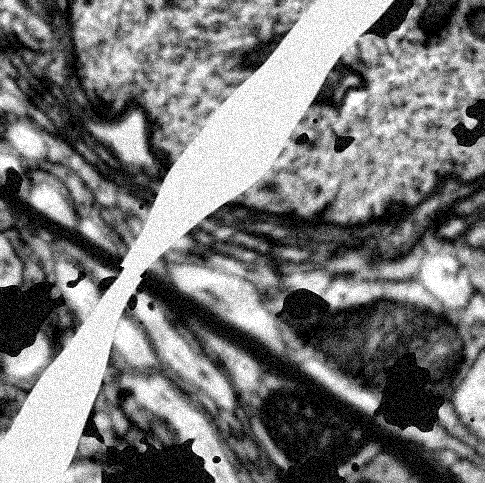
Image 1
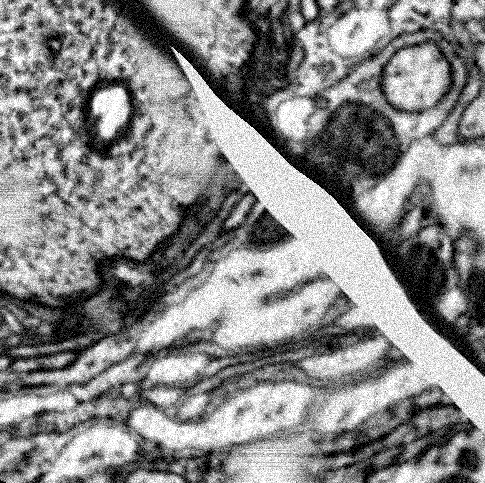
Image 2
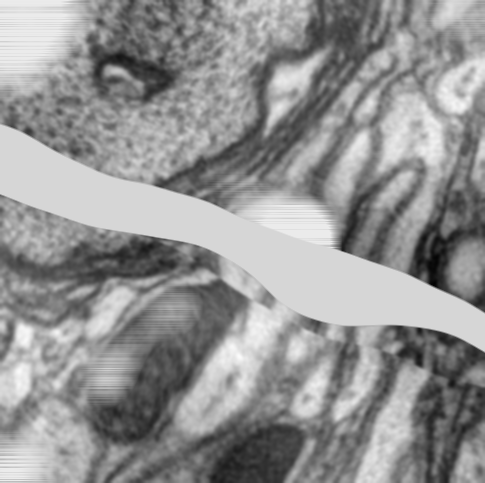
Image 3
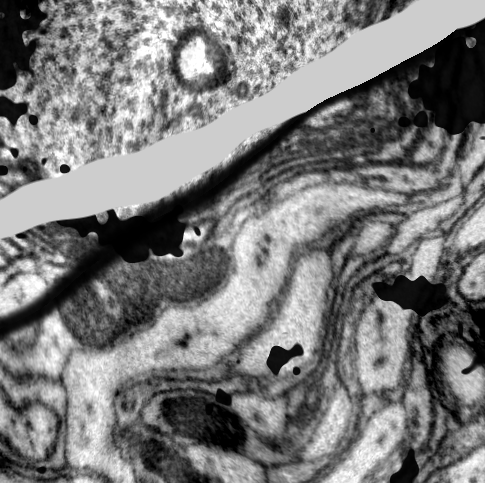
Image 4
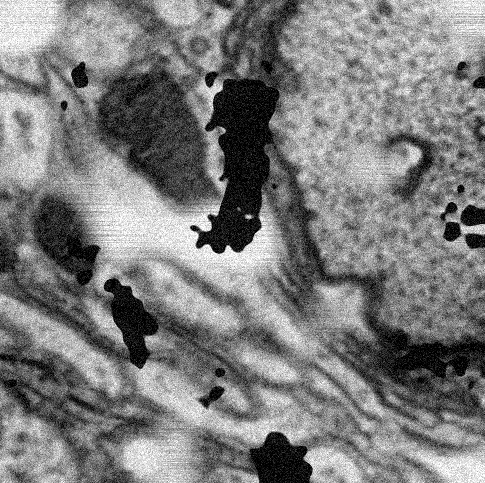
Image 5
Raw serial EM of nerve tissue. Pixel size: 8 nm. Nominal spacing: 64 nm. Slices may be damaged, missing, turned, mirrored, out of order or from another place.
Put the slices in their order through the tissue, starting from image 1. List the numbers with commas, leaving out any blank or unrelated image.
1, 3, 5, 2, 4

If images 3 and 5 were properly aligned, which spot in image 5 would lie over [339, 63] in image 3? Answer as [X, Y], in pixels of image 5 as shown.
[360, 355]

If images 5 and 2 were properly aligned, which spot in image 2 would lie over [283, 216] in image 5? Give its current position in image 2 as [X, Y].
[204, 216]

